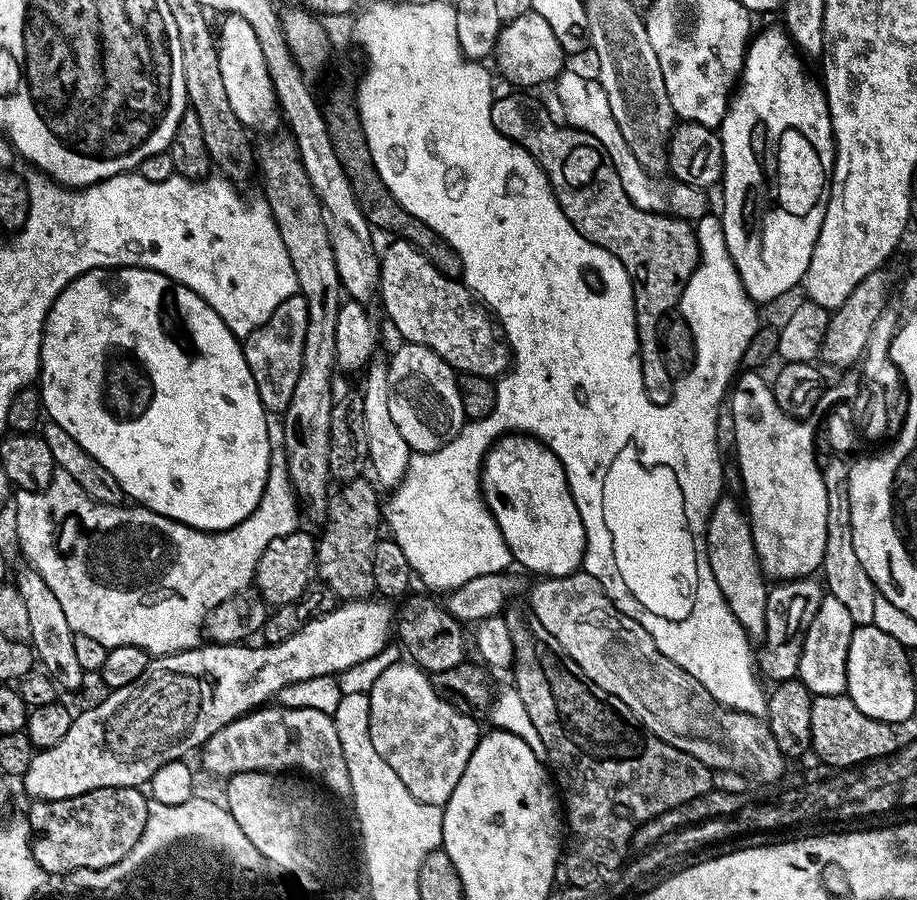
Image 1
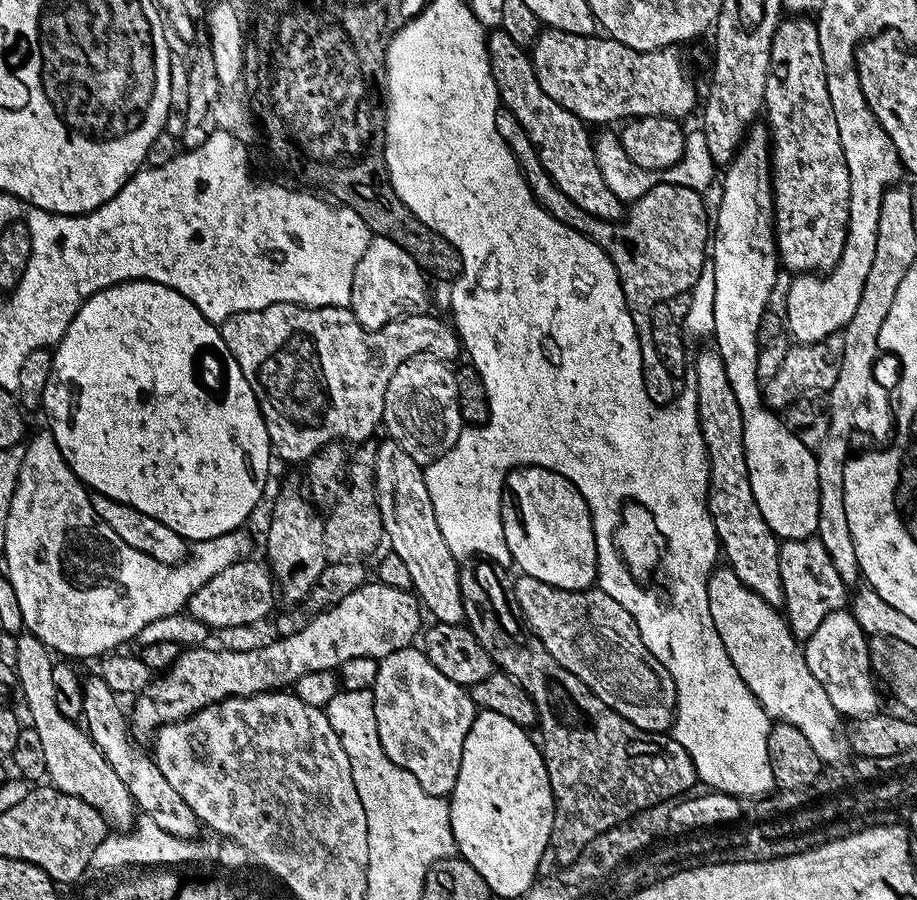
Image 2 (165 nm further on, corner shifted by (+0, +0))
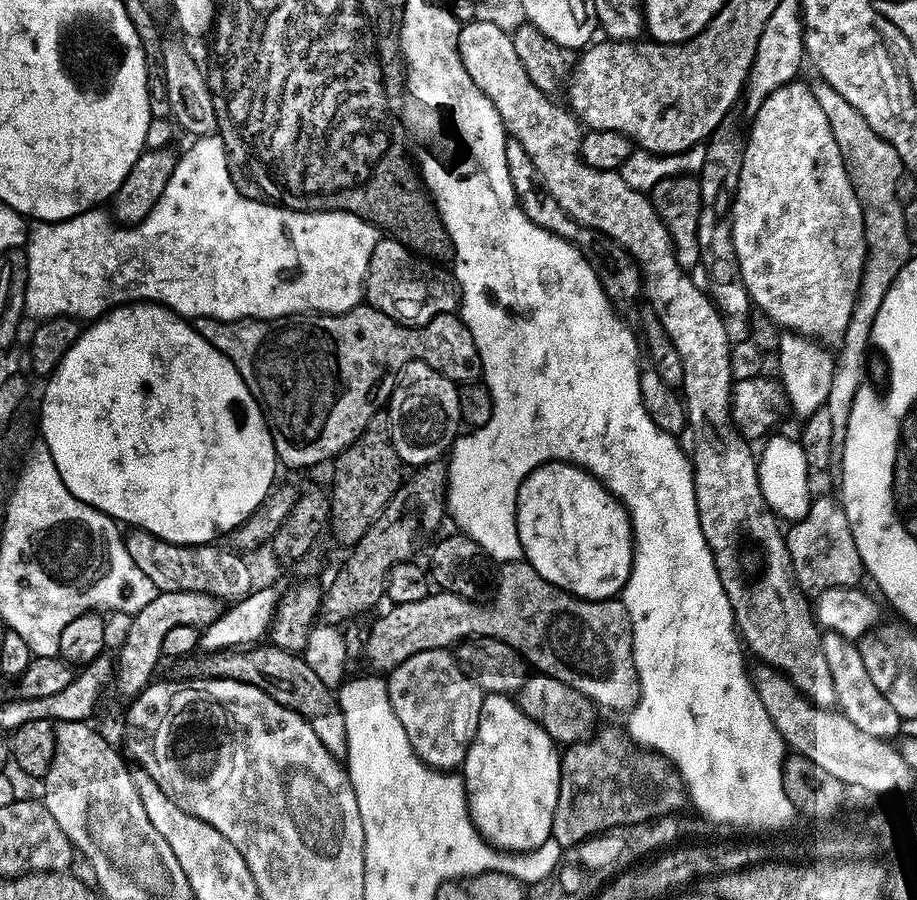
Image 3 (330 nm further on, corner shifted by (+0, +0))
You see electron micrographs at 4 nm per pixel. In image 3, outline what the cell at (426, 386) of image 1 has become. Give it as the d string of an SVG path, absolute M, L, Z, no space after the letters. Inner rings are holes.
M412 360L396 377L386 405L386 419L392 445L401 461L408 466L431 465L451 449L461 431L458 387L425 360Z

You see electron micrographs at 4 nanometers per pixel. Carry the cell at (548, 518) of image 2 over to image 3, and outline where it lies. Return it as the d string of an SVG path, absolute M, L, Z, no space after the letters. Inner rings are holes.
M553 462L526 477L516 499L516 533L523 559L546 582L582 600L611 600L624 591L632 569L632 523L620 501L583 468Z

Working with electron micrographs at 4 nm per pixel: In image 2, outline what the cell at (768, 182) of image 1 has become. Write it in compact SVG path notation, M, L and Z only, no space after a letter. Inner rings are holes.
M767 127L748 129L740 151L727 165L724 176L724 193L720 196L720 209L714 212L714 235L710 240L710 267L714 270L714 351L726 366L726 376L738 398L738 410L742 410L744 423L744 449L746 470L750 474L750 490L754 490L754 502L766 518L766 526L781 541L806 540L816 536L818 526L818 466L813 449L802 446L783 419L764 402L762 381L758 374L758 354L761 346L756 337L762 314L769 307L768 299L776 288L776 271L782 265L778 259L776 226L774 223L774 193L770 171L770 133Z

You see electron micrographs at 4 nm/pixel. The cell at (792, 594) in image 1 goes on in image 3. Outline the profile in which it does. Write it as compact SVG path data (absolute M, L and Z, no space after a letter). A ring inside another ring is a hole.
M817 495L808 507L808 513L789 528L792 529L787 529L786 539L790 562L801 589L815 594L824 588L851 588L861 583L860 576L865 575L864 563L858 554L858 546L854 546L854 534L850 534L848 519L839 499Z

